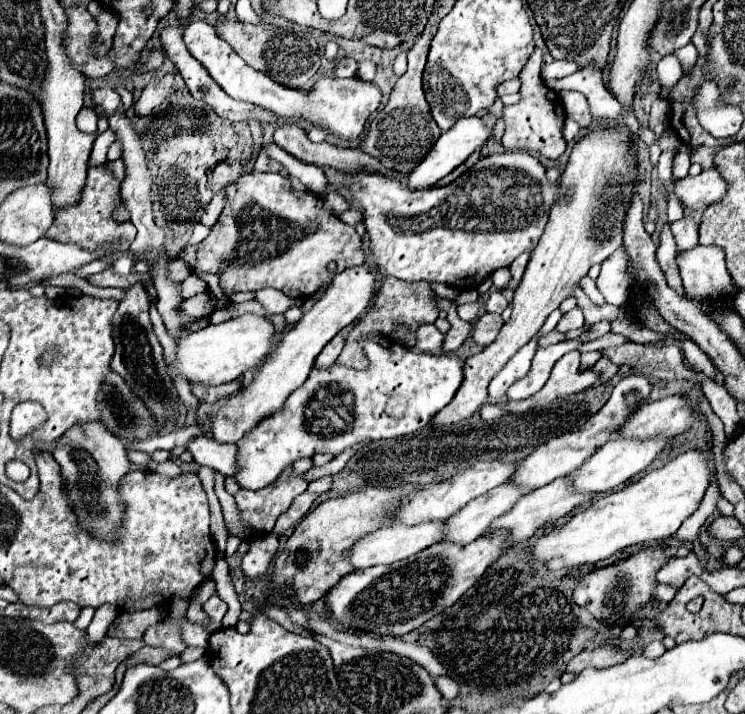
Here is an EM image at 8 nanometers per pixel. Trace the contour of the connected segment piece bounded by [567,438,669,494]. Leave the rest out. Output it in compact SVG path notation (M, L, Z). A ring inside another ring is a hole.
M623 438L609 440L603 446L599 446L597 452L581 468L571 472L567 476L567 480L571 482L571 486L577 494L603 494L603 492L609 492L609 490L625 484L635 474L643 472L663 452L667 442L669 442L667 438L653 438L653 440L647 440L647 442L623 440Z

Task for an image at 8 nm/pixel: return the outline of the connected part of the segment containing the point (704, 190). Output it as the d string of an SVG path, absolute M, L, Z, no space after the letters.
M715 168L703 170L699 176L687 176L675 180L673 184L673 194L685 208L691 210L707 208L715 200L721 200L721 196L725 196L725 190L727 184L723 184L723 178Z

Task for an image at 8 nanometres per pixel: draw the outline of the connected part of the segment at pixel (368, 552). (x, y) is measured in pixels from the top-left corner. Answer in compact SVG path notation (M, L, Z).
M427 522L427 524L419 524L413 528L407 528L403 524L393 524L393 526L383 526L367 536L363 536L361 540L357 540L347 554L347 560L353 568L369 568L369 566L377 566L377 564L393 564L399 562L403 558L409 558L425 548L429 548L431 544L439 542L439 528L443 528L443 522Z

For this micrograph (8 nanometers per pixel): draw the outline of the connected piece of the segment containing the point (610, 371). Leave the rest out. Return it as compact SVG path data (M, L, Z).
M601 358L601 360L599 360L595 366L593 366L593 370L601 374L601 380L599 380L597 384L607 382L609 378L613 378L613 376L617 374L617 366L615 366L611 360L607 360L607 358Z

